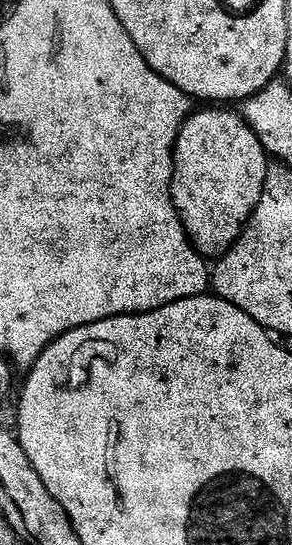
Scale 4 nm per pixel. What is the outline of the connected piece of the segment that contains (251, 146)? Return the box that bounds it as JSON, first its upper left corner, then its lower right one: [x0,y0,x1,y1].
[170,107,268,259]

